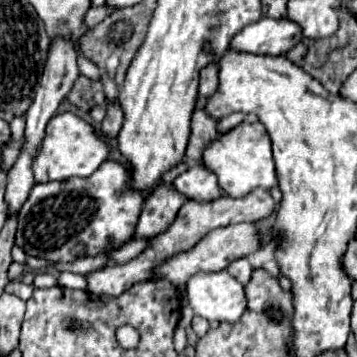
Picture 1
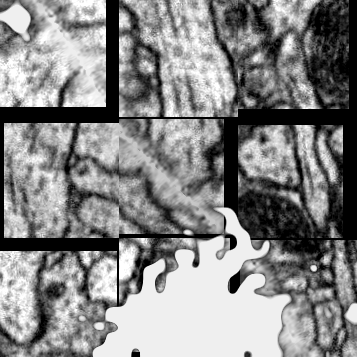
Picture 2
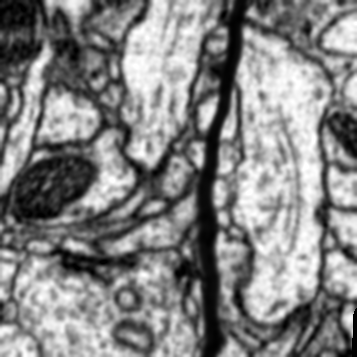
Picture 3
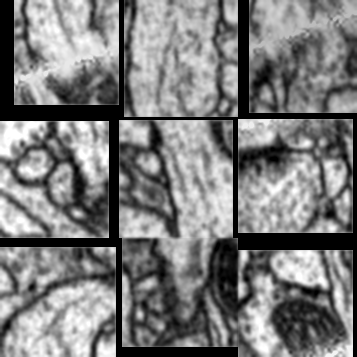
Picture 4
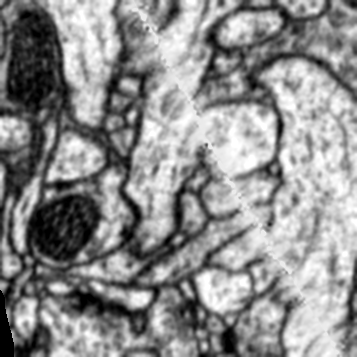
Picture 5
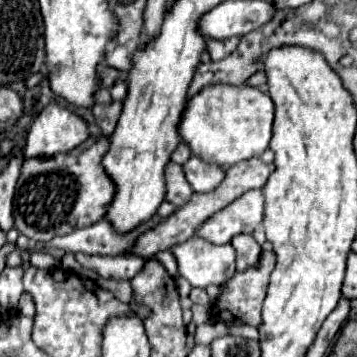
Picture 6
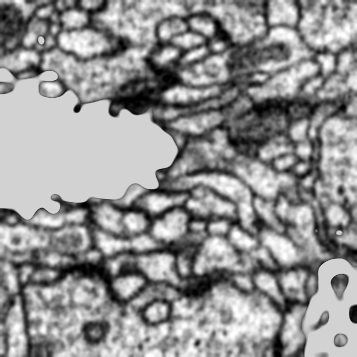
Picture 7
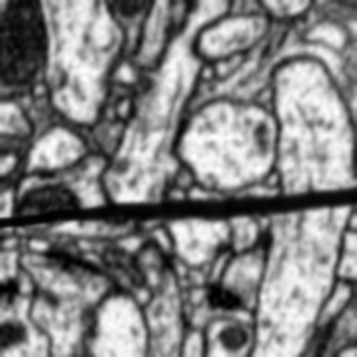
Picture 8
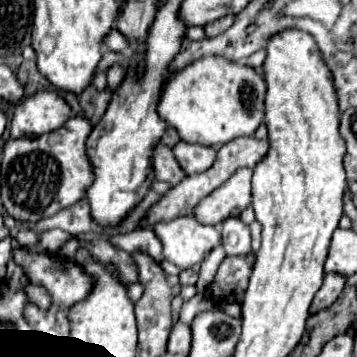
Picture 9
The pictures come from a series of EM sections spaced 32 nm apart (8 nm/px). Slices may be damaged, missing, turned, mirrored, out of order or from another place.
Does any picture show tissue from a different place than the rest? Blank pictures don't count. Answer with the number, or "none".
7

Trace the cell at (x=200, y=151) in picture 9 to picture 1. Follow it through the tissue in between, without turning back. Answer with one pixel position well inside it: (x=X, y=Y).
(x=199, y=185)

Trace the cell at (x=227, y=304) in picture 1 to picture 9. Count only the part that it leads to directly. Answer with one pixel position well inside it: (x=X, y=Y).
(x=186, y=242)

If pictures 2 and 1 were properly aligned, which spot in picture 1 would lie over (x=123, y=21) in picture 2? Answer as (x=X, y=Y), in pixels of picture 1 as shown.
(x=239, y=41)

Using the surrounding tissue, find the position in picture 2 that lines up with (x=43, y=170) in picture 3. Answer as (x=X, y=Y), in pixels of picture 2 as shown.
(x=288, y=211)

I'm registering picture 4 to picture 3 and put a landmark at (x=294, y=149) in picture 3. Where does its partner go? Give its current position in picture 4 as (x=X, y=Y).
(x=158, y=30)

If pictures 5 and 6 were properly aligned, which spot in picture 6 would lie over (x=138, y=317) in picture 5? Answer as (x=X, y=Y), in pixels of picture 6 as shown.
(x=122, y=288)

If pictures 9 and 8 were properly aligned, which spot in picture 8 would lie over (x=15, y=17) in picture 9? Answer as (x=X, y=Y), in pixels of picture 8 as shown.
(x=26, y=48)

